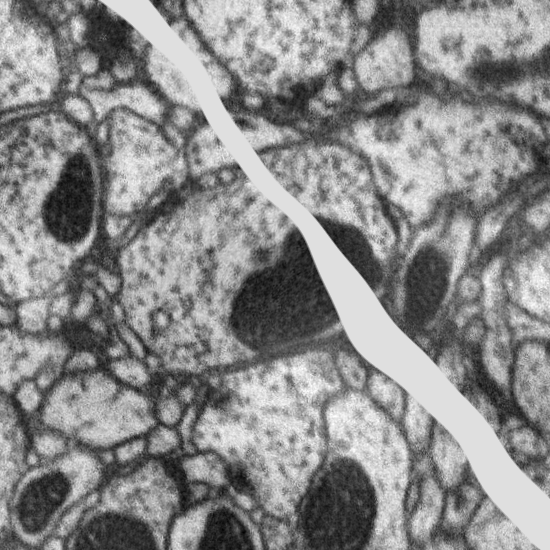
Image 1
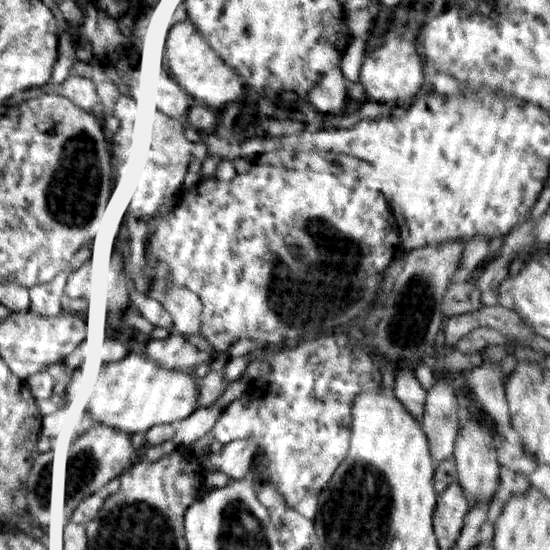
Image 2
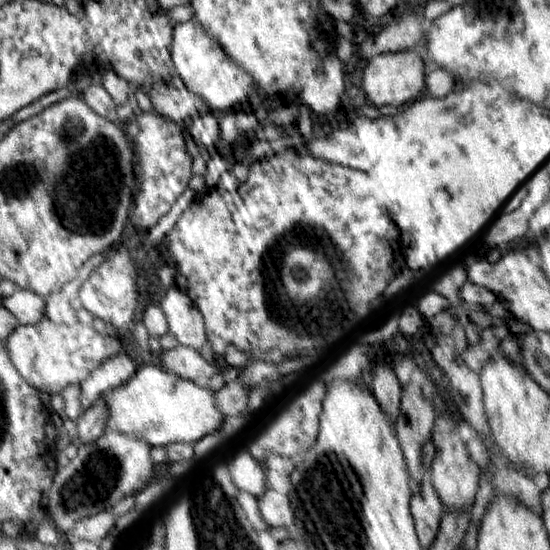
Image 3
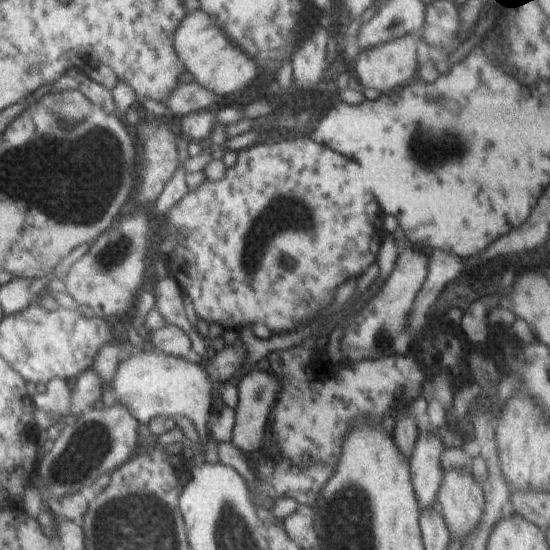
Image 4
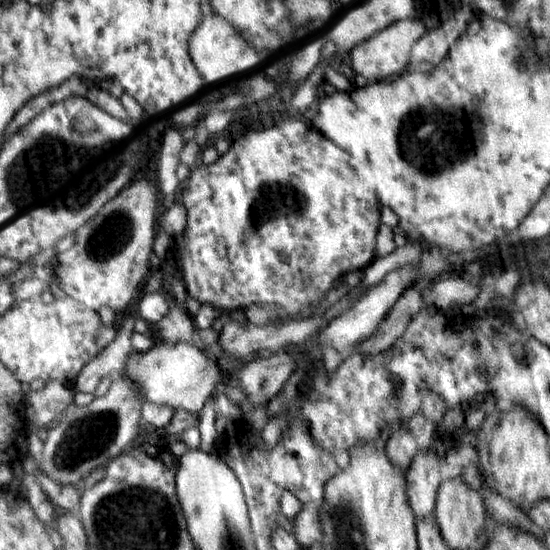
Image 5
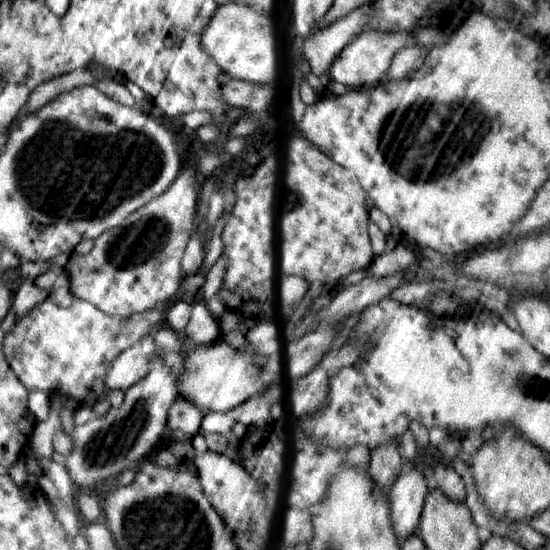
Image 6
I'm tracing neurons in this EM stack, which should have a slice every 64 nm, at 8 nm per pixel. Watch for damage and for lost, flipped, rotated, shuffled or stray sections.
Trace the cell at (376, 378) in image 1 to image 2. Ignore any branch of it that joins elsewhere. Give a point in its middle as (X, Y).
(410, 394)

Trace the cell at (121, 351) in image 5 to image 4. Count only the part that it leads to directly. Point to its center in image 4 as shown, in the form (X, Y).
(88, 390)

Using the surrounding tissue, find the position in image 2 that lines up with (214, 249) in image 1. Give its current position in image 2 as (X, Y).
(243, 237)

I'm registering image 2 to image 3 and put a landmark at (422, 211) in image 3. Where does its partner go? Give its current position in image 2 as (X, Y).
(420, 200)

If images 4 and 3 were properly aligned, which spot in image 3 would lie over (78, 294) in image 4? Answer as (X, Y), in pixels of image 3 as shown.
(89, 305)

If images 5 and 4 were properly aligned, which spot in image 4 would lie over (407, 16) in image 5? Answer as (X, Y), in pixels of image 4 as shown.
(415, 27)

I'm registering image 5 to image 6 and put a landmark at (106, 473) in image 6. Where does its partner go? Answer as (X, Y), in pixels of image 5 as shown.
(84, 466)

